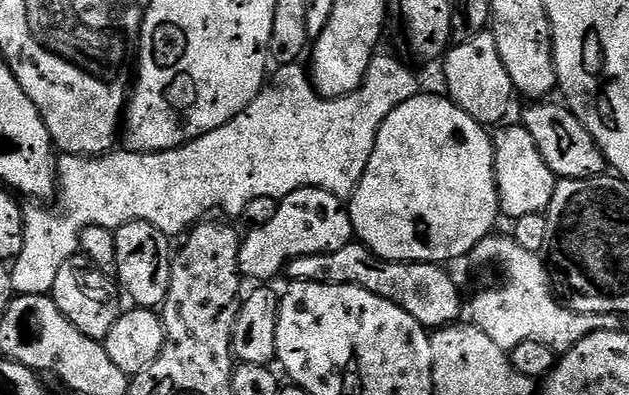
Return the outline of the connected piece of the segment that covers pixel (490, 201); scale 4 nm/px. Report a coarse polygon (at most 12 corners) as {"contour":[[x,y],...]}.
{"contour":[[441,95],[383,121],[348,200],[381,259],[494,234],[490,132]]}

